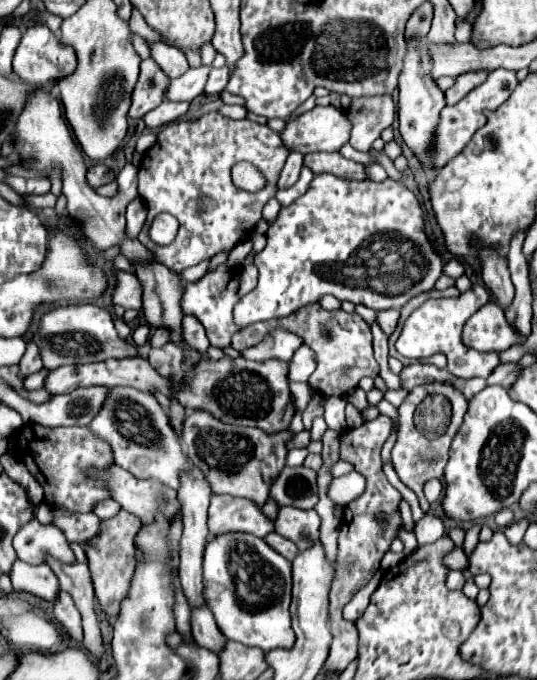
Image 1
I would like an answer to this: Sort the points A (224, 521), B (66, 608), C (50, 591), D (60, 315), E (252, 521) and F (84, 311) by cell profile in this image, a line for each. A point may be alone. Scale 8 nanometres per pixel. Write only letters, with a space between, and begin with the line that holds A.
A E
B
C
D F

